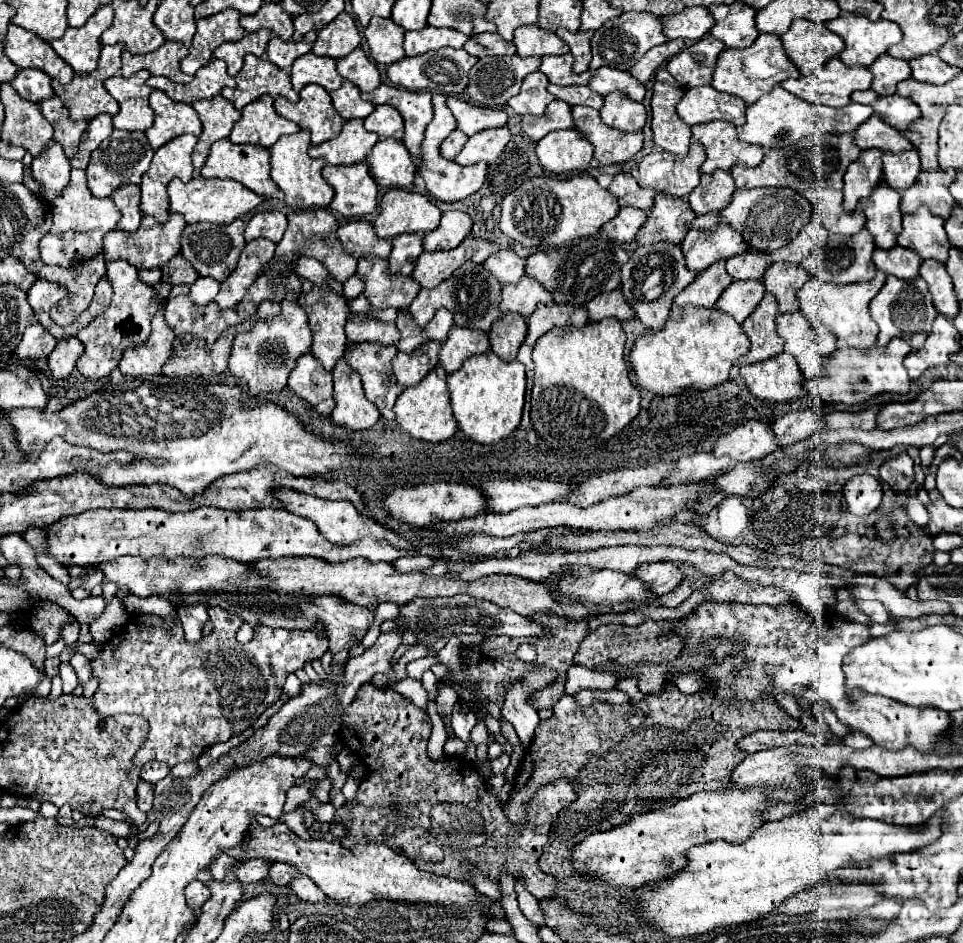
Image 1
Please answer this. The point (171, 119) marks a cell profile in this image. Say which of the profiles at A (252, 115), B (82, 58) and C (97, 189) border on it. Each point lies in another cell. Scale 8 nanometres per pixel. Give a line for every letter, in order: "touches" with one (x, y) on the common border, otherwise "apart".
A: apart
B: apart
C: touches (148, 142)

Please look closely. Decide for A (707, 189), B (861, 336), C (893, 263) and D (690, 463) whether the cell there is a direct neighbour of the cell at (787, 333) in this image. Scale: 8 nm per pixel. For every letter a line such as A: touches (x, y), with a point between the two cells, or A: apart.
A: apart
B: touches (832, 333)
C: apart
D: apart

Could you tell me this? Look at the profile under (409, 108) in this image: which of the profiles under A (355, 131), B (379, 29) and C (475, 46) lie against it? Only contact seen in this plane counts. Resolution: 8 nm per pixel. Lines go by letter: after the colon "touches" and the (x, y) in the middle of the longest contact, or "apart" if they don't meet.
A: apart
B: apart
C: apart

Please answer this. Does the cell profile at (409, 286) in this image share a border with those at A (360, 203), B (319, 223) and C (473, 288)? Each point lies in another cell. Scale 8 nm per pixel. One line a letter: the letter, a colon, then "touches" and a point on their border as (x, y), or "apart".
A: apart
B: touches (356, 266)
C: touches (413, 299)

